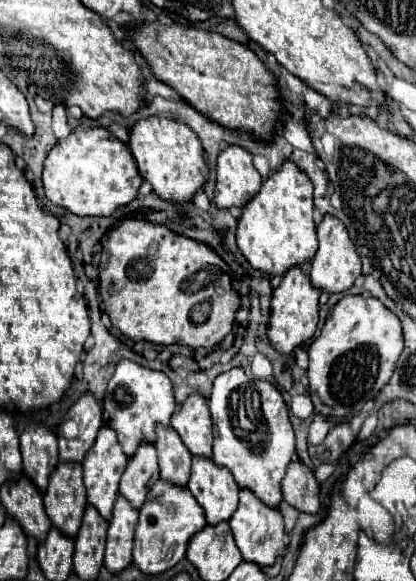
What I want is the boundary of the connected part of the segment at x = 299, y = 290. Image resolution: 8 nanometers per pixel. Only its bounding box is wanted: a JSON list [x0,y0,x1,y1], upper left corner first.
[269,267,321,353]

